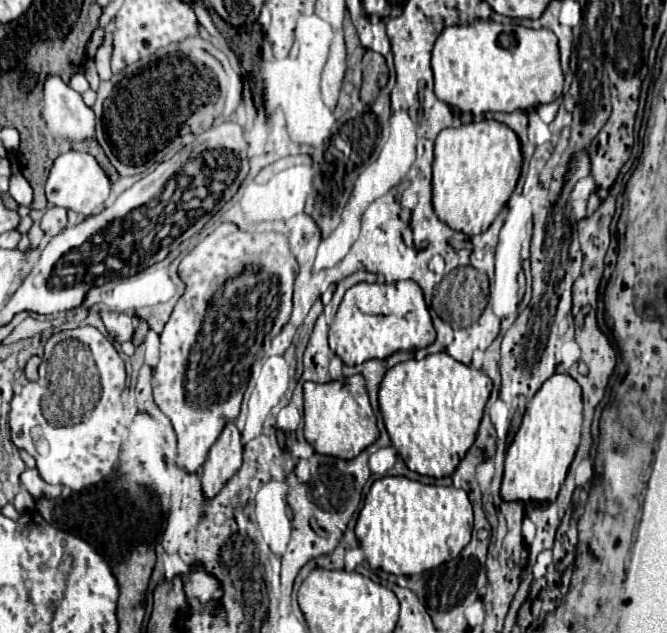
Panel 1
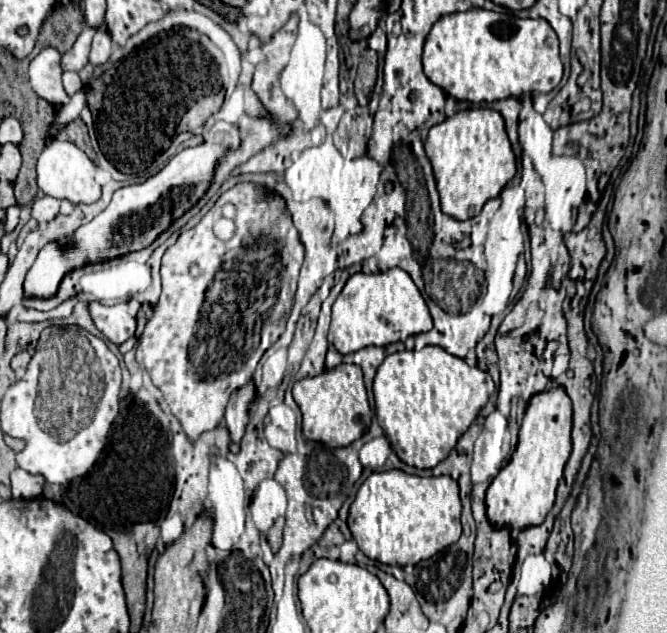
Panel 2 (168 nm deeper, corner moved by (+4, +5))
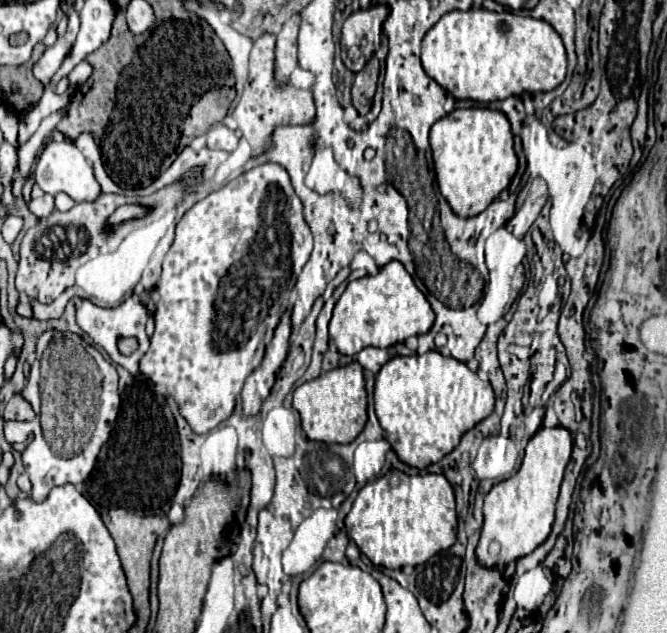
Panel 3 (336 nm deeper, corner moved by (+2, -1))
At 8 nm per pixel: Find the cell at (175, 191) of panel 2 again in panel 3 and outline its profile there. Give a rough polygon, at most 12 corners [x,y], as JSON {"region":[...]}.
{"region":[[138,204],[120,206],[108,220],[114,228],[124,220],[140,218],[148,210]]}

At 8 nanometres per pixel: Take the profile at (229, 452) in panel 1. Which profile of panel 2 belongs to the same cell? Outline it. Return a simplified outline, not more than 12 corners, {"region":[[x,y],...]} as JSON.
{"region":[[254,382],[236,390],[226,406],[224,426],[230,452],[238,452]]}

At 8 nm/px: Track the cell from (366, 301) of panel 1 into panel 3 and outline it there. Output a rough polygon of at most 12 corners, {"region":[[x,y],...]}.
{"region":[[402,262],[348,282],[330,318],[340,354],[432,328]]}

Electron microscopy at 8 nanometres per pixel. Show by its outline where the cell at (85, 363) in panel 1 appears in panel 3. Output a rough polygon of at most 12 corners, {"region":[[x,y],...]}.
{"region":[[48,330],[4,422],[30,498],[80,484],[118,416],[118,372],[78,334]]}

